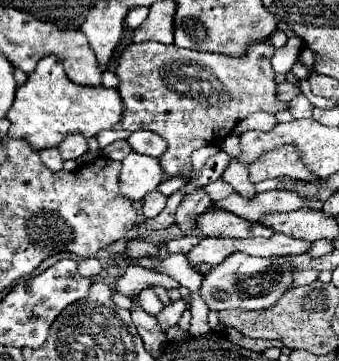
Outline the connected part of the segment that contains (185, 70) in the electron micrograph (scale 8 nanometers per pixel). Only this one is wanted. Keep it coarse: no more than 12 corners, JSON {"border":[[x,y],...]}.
{"border":[[132,43],[122,127],[168,175],[254,111],[278,113],[272,45],[224,57]]}

